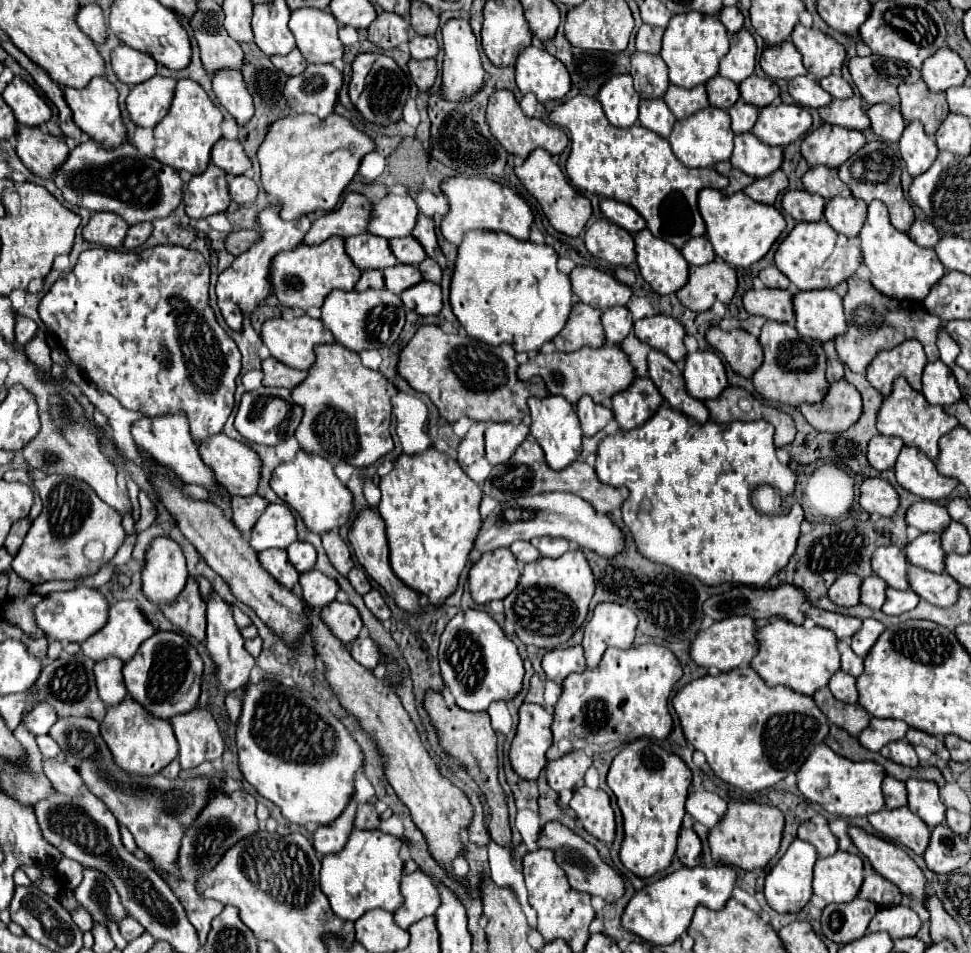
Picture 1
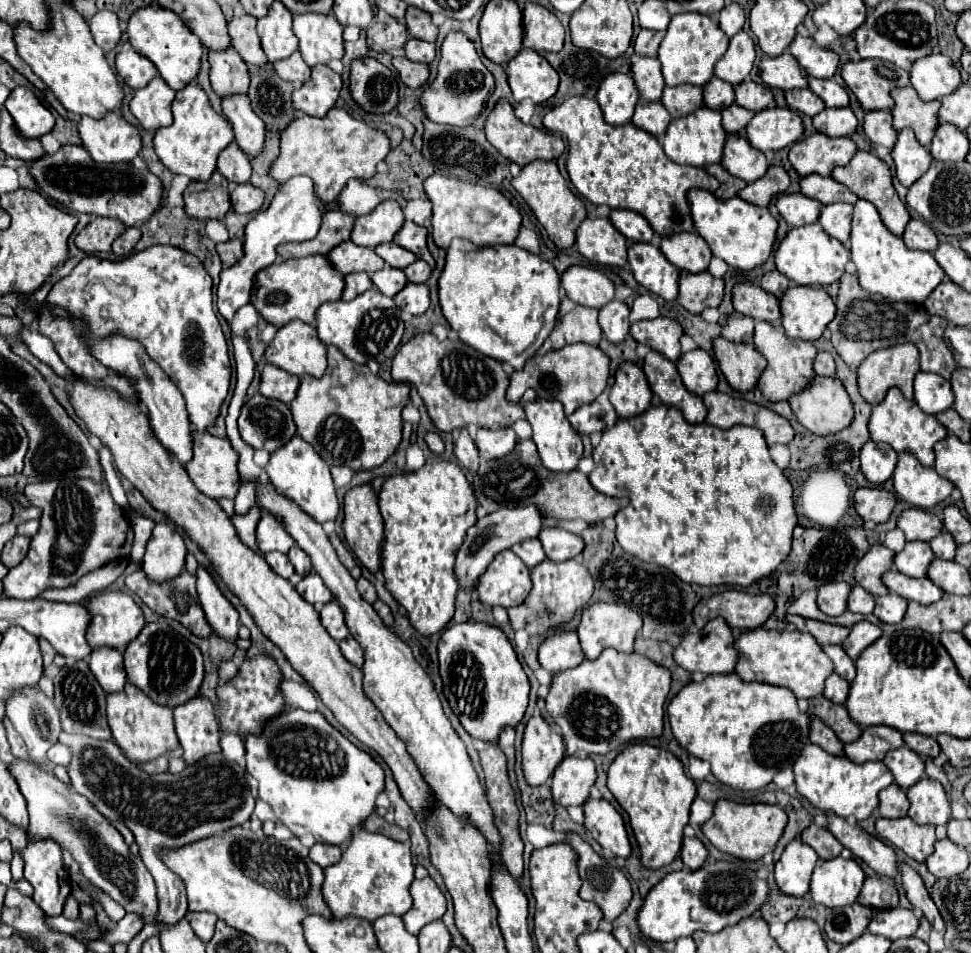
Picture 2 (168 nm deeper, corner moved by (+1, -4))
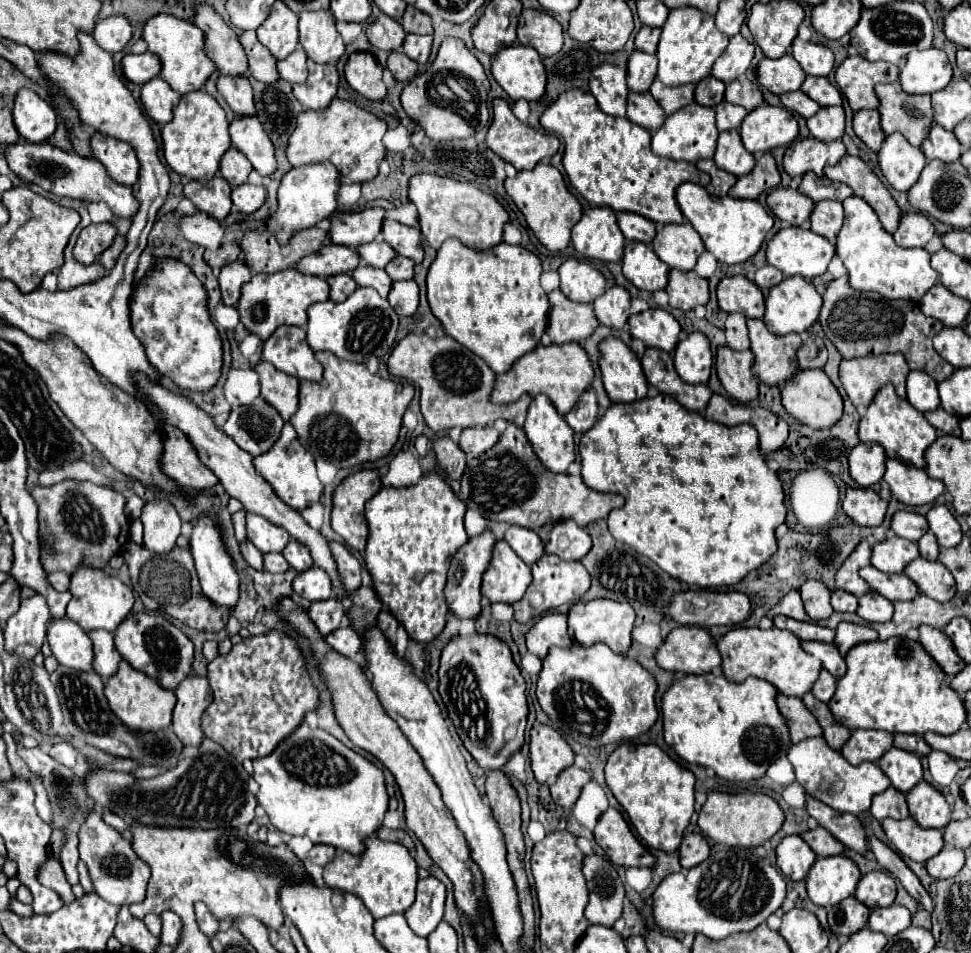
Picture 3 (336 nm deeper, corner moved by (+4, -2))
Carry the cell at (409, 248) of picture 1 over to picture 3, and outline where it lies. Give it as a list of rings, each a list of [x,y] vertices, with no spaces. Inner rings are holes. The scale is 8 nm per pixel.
[[[375,239],[371,243],[365,243],[357,249],[359,257],[373,265],[373,267],[385,267],[389,263],[389,259],[393,259],[397,253],[393,251],[393,247],[389,247],[389,243],[385,243],[383,239]]]

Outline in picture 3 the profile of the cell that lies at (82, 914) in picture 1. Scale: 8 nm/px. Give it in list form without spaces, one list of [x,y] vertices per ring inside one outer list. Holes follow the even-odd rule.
[[[49,859],[49,863],[45,863],[45,867],[41,867],[41,875],[39,875],[41,883],[47,885],[49,889],[53,889],[61,899],[63,903],[73,903],[75,897],[73,897],[73,891],[71,891],[71,885],[67,883],[65,879],[65,873],[63,873],[63,867],[57,859]]]

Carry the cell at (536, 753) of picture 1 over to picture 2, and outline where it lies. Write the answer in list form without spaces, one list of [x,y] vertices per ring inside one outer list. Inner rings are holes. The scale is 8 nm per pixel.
[[[534,715],[524,731],[522,741],[522,769],[528,785],[544,785],[560,761],[566,757],[566,745],[560,733]]]

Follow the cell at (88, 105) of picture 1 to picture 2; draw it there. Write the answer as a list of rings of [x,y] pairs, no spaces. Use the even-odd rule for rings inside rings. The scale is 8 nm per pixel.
[[[108,113],[98,121],[82,117],[80,137],[96,163],[132,163],[142,147],[136,127],[116,113]]]

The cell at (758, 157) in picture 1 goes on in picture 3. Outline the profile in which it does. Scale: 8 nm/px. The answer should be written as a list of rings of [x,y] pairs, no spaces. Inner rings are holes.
[[[725,131],[725,133],[719,133],[715,163],[723,171],[729,171],[729,173],[741,177],[741,175],[747,175],[755,167],[757,161],[743,147],[739,131]]]

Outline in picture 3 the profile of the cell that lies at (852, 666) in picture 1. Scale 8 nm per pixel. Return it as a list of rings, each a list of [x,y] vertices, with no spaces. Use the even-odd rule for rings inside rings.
[[[805,641],[805,643],[803,643],[803,649],[809,651],[813,657],[817,657],[817,659],[823,663],[823,667],[825,667],[831,675],[835,675],[837,679],[839,679],[841,675],[845,675],[845,671],[847,671],[845,659],[841,657],[841,653],[837,651],[837,647],[835,647],[833,643]]]

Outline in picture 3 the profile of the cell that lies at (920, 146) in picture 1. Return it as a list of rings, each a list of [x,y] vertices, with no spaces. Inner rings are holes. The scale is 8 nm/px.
[[[899,133],[887,135],[879,151],[879,165],[885,179],[897,191],[907,191],[921,175],[927,159],[919,147],[913,147]]]

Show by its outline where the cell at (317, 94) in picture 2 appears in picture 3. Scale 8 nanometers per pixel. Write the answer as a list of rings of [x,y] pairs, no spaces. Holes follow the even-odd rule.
[[[309,61],[309,77],[305,83],[293,87],[293,95],[305,109],[325,109],[337,93],[335,65],[319,65]]]

